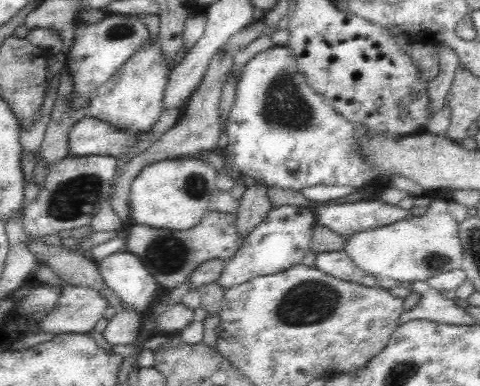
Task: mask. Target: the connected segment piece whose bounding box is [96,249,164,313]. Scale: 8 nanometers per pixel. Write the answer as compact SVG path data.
M128 249L121 251L97 261L98 271L126 308L144 313L164 288L150 275L136 254Z

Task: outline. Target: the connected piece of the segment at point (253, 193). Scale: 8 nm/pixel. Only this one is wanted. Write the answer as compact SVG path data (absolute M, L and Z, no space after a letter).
M250 180L250 183L246 185L246 190L240 198L236 224L243 238L259 226L273 210L268 196L268 187L267 184L254 180Z

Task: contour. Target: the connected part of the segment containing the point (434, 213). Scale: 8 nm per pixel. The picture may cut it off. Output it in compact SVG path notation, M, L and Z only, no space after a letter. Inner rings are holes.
M436 198L431 200L424 216L413 216L411 220L352 234L346 239L343 252L364 273L398 282L427 282L438 274L461 269L463 254L458 239L459 224L450 217L448 204L444 198Z

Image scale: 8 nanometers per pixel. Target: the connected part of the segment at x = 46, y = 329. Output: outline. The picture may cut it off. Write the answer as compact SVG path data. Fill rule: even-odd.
M66 285L54 308L39 320L38 329L42 334L90 333L106 307L105 298L97 290Z

